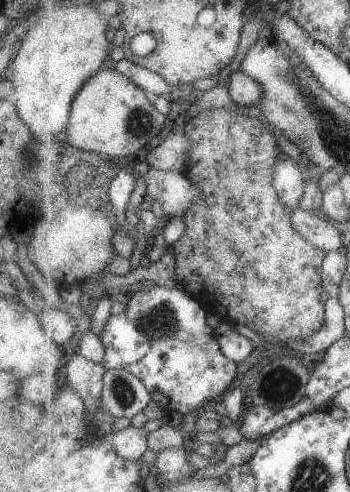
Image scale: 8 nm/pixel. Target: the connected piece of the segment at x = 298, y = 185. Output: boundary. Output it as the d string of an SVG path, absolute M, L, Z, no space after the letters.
M292 159L279 161L273 182L281 204L293 212L299 210L299 203L303 200L306 188L300 166Z

